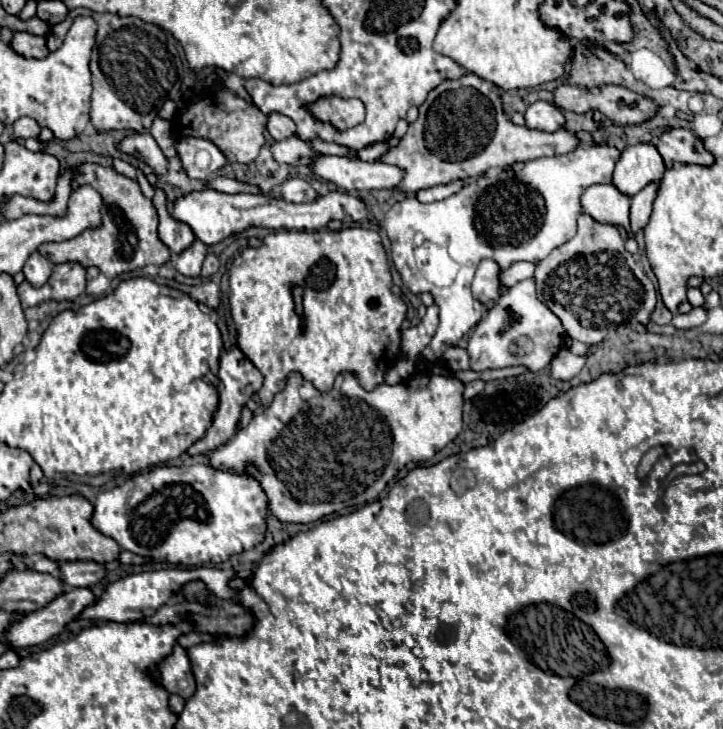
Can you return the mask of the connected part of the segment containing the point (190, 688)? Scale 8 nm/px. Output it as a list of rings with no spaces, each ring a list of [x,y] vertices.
[[[175,645],[173,653],[159,663],[159,675],[155,681],[163,685],[169,693],[177,693],[183,699],[189,699],[195,693],[195,679],[187,659],[187,651],[181,645]]]

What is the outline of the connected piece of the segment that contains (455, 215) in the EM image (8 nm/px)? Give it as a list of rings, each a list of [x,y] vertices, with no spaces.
[[[579,131],[577,137],[581,139],[581,143],[573,153],[531,159],[525,163],[525,167],[519,173],[515,173],[513,169],[507,167],[495,175],[479,177],[477,181],[469,181],[459,193],[440,201],[432,203],[399,201],[399,203],[395,203],[395,213],[385,215],[383,227],[387,229],[387,235],[391,239],[391,259],[403,279],[403,285],[415,295],[429,291],[433,295],[435,303],[439,305],[437,333],[433,335],[431,343],[421,351],[421,357],[425,357],[427,361],[441,359],[445,349],[457,345],[457,341],[479,323],[483,313],[487,313],[487,305],[477,301],[469,289],[471,281],[473,281],[475,267],[479,265],[479,261],[483,257],[495,259],[499,263],[499,267],[505,271],[517,261],[537,263],[537,261],[545,259],[555,247],[559,247],[565,241],[569,241],[571,237],[575,237],[577,217],[583,211],[583,207],[581,207],[583,191],[595,183],[611,183],[615,163],[621,157],[621,153],[615,147],[595,145],[591,135],[585,131]]]

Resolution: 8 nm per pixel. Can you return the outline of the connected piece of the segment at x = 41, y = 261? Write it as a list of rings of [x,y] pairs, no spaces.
[[[31,253],[25,267],[23,267],[23,273],[25,273],[25,279],[33,285],[33,287],[41,287],[45,285],[45,281],[51,277],[51,271],[53,271],[53,263],[45,257],[41,257],[41,253]]]

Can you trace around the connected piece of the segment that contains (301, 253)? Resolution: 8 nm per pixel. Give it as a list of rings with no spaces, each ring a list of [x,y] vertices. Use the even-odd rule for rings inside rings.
[[[347,227],[342,228],[341,231],[273,231],[269,233],[265,239],[263,239],[263,245],[259,249],[251,249],[247,247],[231,265],[229,269],[229,303],[231,303],[231,315],[233,315],[233,321],[235,321],[235,327],[237,327],[237,345],[239,349],[247,355],[247,359],[263,373],[263,387],[259,389],[259,399],[261,399],[261,405],[263,407],[269,407],[273,397],[285,387],[285,377],[291,373],[291,371],[297,371],[297,373],[303,373],[303,377],[307,381],[311,381],[319,391],[329,391],[335,383],[335,377],[343,371],[351,371],[359,385],[367,391],[373,391],[377,385],[383,383],[385,379],[385,373],[399,361],[399,355],[401,355],[401,323],[405,321],[405,315],[407,315],[407,305],[403,303],[401,297],[397,297],[393,291],[391,291],[391,285],[393,285],[393,279],[391,279],[391,269],[389,269],[389,259],[387,259],[387,253],[381,245],[381,237],[371,231],[371,229],[365,229],[362,227]],[[297,283],[305,289],[305,295],[303,295],[303,317],[299,317],[295,313],[295,303],[293,303],[293,295],[291,295],[291,285]]]

